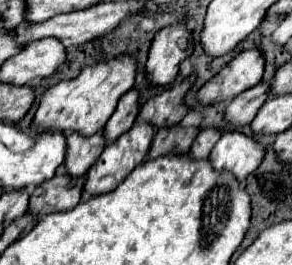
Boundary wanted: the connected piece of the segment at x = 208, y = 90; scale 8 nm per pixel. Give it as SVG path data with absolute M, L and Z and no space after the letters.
M249 48L239 52L227 66L221 68L197 94L199 102L213 104L239 96L263 78L263 52L259 48Z

